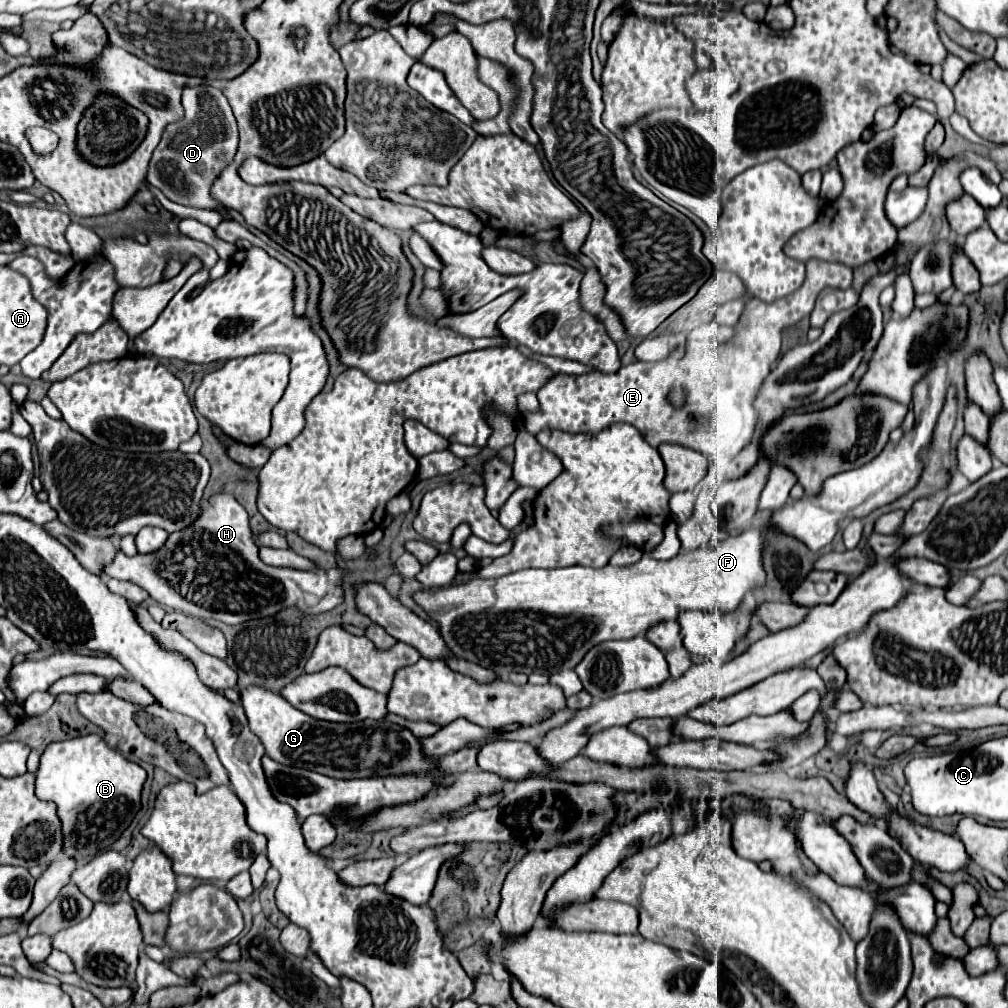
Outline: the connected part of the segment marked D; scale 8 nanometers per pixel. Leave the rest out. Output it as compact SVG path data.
M210 85L186 87L182 93L182 105L186 115L164 129L158 147L152 153L148 163L148 183L158 187L170 201L200 209L222 207L218 201L212 201L210 187L212 181L222 173L238 147L238 127L228 105L228 99L222 91Z

